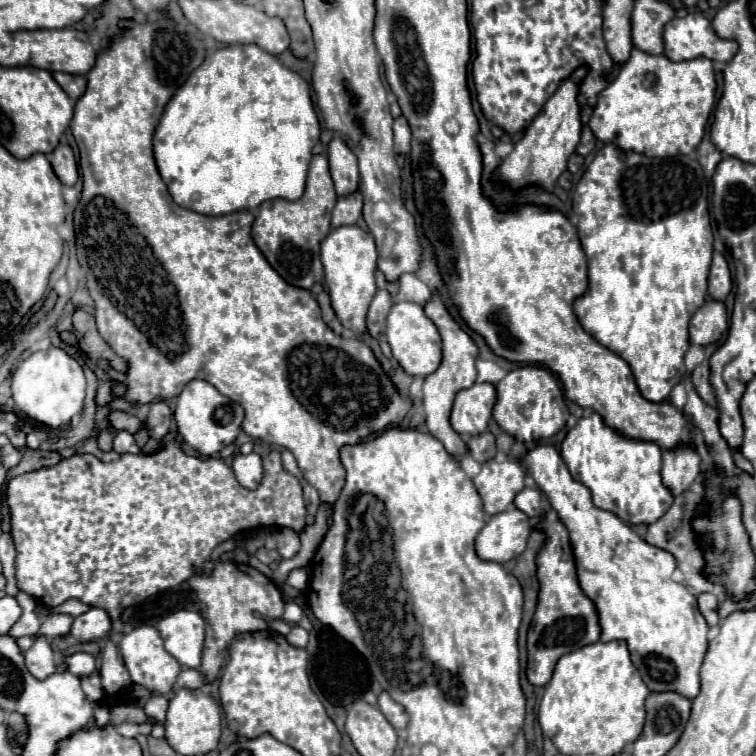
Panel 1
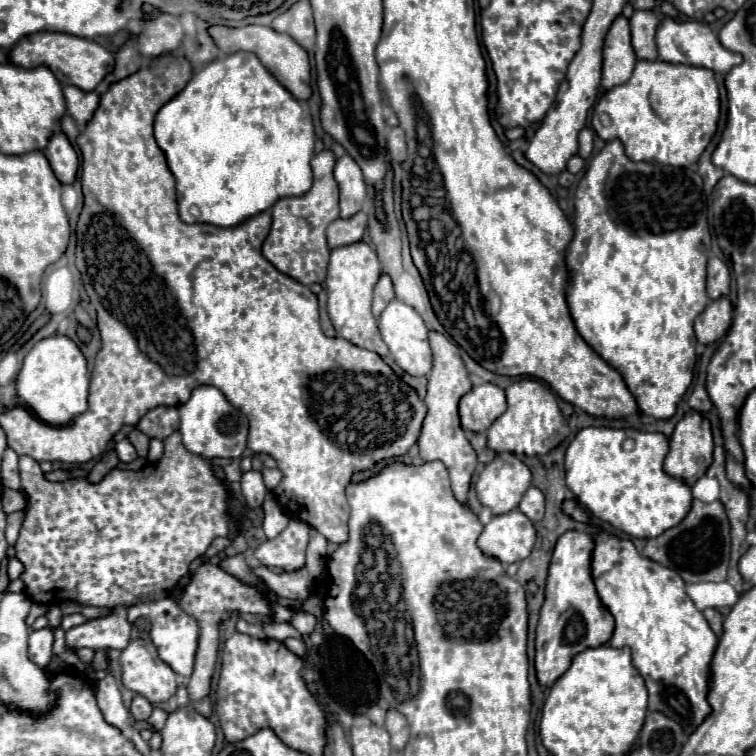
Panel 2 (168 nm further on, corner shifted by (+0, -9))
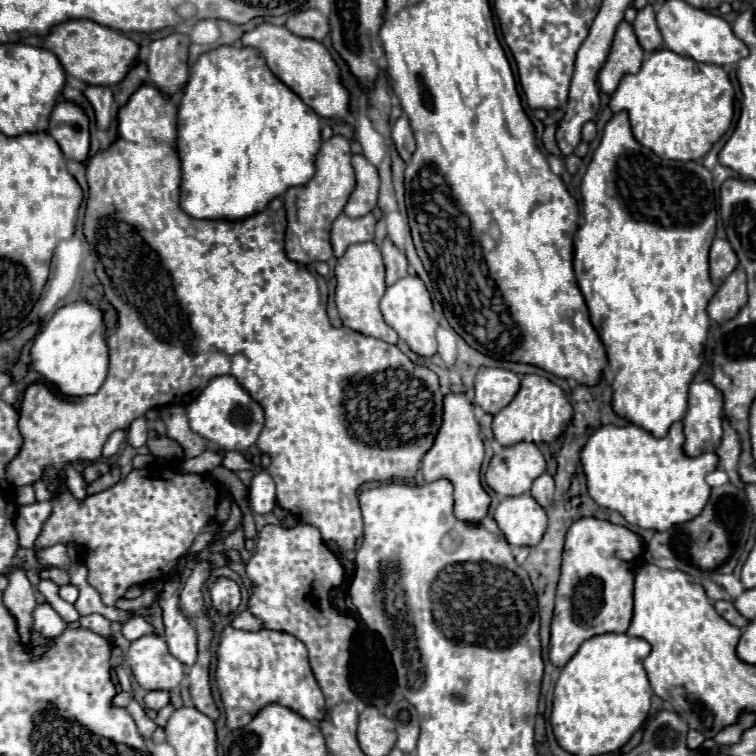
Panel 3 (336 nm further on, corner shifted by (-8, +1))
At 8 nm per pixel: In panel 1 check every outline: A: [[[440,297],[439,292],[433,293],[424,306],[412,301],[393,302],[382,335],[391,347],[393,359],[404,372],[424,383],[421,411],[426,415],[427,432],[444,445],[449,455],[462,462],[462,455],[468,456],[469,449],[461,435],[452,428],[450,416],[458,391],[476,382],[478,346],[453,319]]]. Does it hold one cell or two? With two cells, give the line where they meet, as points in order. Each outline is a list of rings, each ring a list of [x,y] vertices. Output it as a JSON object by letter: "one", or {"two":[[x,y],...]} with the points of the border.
{"A":{"two":[[423,306],[425,316],[440,337],[441,356],[437,367],[420,379]]}}

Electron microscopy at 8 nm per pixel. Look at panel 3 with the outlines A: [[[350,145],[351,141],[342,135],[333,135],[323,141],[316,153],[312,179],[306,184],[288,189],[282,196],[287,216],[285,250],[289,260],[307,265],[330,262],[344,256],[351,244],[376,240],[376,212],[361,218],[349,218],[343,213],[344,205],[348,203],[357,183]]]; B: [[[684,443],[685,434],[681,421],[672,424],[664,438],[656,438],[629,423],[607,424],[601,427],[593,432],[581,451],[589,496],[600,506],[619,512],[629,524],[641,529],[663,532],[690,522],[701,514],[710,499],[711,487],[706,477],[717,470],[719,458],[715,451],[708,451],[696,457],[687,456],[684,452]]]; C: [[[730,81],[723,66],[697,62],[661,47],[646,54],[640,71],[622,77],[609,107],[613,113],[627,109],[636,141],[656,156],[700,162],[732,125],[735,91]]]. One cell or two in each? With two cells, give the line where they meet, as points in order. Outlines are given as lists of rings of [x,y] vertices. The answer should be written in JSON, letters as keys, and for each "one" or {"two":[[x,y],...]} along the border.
{"A":{"two":[[343,213],[331,223],[329,231],[329,242],[334,259]]},"B":"one","C":"one"}

